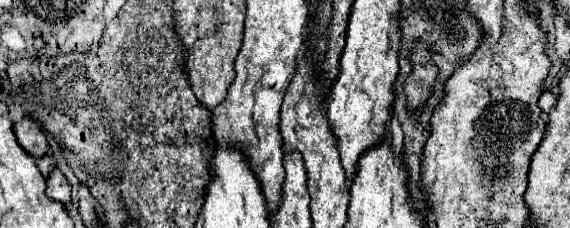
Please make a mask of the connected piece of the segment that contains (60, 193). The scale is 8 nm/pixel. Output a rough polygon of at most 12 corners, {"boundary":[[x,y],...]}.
{"boundary":[[59,168],[47,178],[47,196],[65,206],[71,186]]}

